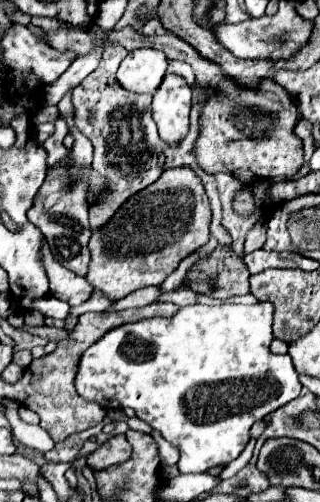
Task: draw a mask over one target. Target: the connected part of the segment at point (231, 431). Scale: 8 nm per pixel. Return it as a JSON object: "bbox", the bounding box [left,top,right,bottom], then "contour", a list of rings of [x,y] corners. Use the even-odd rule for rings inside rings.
{"bbox":[76,303,302,473],"contour":[[[224,303],[224,305],[218,305],[218,307],[188,305],[188,307],[182,307],[172,317],[154,317],[154,319],[142,319],[142,321],[136,321],[136,323],[120,325],[120,327],[108,331],[100,341],[96,341],[92,347],[86,349],[86,353],[80,359],[80,369],[78,369],[78,375],[76,375],[76,389],[78,389],[78,393],[84,399],[96,401],[104,409],[132,407],[138,419],[146,421],[152,429],[160,431],[160,435],[166,441],[170,441],[174,447],[180,449],[180,455],[184,457],[184,463],[178,463],[180,473],[206,473],[212,467],[226,467],[248,445],[248,441],[250,441],[250,427],[256,421],[264,419],[270,411],[276,411],[278,407],[282,407],[288,401],[296,399],[300,395],[300,389],[302,389],[302,383],[298,381],[298,375],[294,371],[290,355],[274,355],[270,351],[270,343],[274,341],[274,335],[272,335],[272,313],[274,313],[272,303],[256,303],[256,305],[230,305],[230,303]]]}

